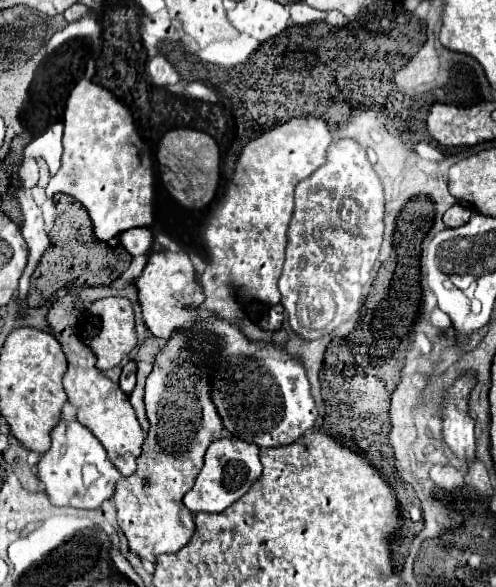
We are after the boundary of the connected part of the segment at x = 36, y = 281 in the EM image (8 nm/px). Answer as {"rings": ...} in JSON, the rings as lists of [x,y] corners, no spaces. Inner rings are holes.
{"rings":[[[56,194],[54,202],[56,202],[58,218],[54,222],[54,228],[50,230],[50,246],[40,258],[40,264],[30,280],[30,294],[26,302],[32,308],[42,306],[56,290],[70,284],[108,286],[132,264],[132,256],[120,244],[110,246],[108,242],[102,242],[94,236],[94,226],[90,222],[90,216],[78,200],[64,194]]]}

